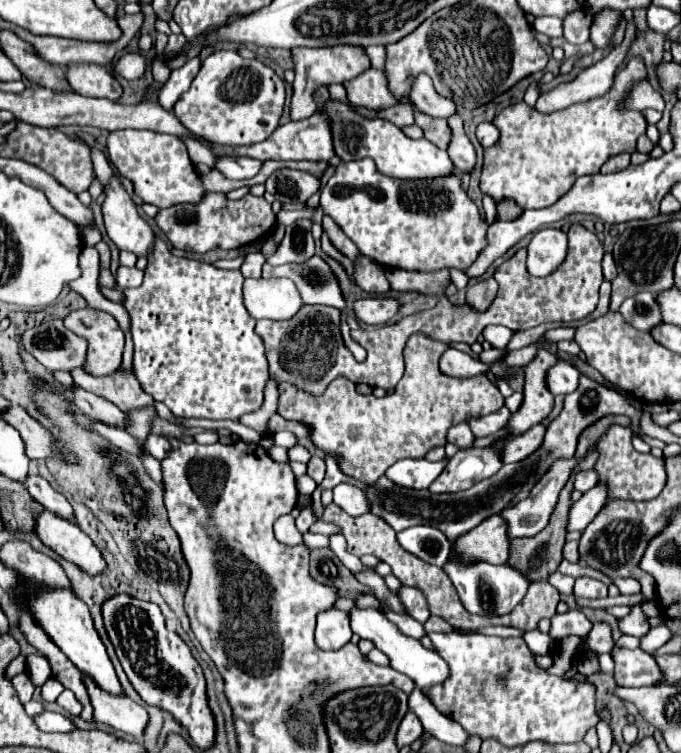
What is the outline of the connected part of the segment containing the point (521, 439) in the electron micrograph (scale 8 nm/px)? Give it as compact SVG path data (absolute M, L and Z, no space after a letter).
M537 424L533 428L529 428L527 432L513 436L507 446L503 446L503 462L511 464L511 462L519 462L523 458L527 458L529 454L535 452L535 448L539 448L539 444L543 442L545 436L545 426Z

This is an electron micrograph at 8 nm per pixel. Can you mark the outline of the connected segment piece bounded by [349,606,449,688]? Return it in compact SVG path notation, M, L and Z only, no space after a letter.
M351 608L349 610L349 624L351 630L365 640L371 640L375 644L375 648L379 648L387 658L389 658L389 666L395 668L397 672L409 676L417 688L427 688L427 686L435 686L441 684L447 676L449 676L449 668L445 664L445 660L435 654L433 650L427 650L421 646L419 640L405 636L393 622L389 622L385 618L383 612L379 612L377 608Z

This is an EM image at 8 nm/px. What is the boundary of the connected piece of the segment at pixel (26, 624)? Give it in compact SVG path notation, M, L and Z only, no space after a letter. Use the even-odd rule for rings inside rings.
M19 608L19 616L21 616L21 630L27 636L27 640L49 660L51 668L53 668L53 676L69 690L75 692L75 696L81 700L83 704L83 712L81 718L83 720L93 720L93 710L91 710L91 702L83 684L83 676L77 670L75 664L71 664L71 660L45 636L45 632L35 624L35 620L31 618L31 614L23 608Z

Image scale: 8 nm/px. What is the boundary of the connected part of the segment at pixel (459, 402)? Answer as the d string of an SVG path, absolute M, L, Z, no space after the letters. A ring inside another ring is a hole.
M413 334L405 346L405 376L397 384L397 388L385 396L363 396L355 390L353 382L345 376L337 376L325 390L323 396L309 396L309 392L303 392L301 388L295 388L291 382L279 384L279 406L277 414L281 414L287 420L303 422L309 426L309 438L315 448L323 450L327 456L331 456L343 474L361 480L365 484L375 482L379 476L385 474L385 470L403 458L425 458L425 454L435 446L447 444L447 430L459 422L467 422L473 416L487 416L495 410L499 410L505 404L505 398L501 392L491 384L491 380L485 374L479 374L475 378L451 378L445 376L439 370L439 356L449 346L431 340L429 336Z

